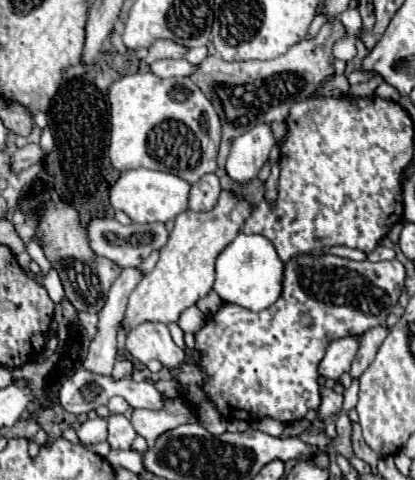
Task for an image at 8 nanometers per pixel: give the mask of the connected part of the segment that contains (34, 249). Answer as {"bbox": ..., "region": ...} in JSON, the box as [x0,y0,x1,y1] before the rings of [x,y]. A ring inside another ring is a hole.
{"bbox":[26,241,50,275],"region":[[[30,241],[26,247],[26,251],[28,255],[40,265],[40,269],[42,269],[42,273],[40,275],[46,275],[48,273],[48,269],[50,269],[50,263],[48,263],[48,259],[42,255],[42,249],[40,249],[40,245],[36,243],[36,241]]]}

